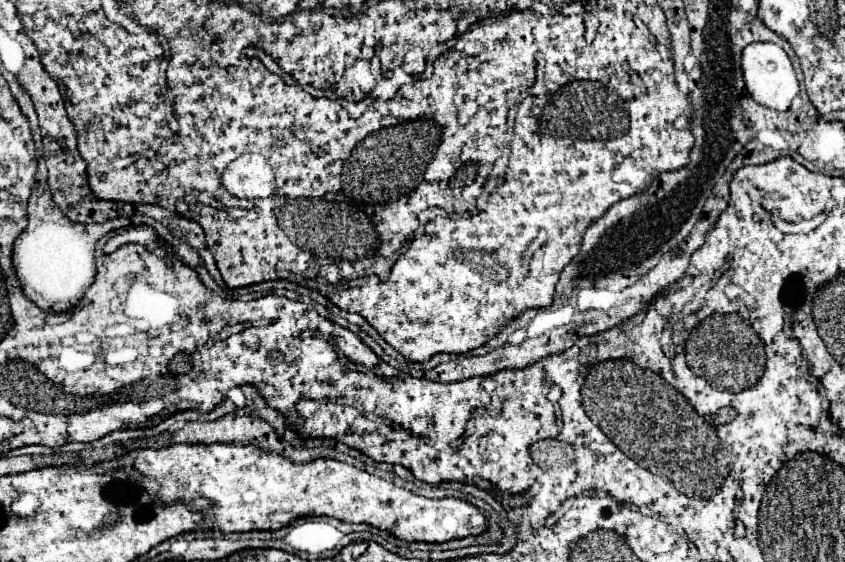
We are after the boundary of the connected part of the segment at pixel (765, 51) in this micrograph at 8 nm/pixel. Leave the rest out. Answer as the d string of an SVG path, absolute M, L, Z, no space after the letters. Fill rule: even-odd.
M753 42L743 50L741 56L741 70L745 78L747 92L753 96L755 102L773 108L773 110L787 110L793 98L799 94L799 82L793 70L793 64L785 50L773 42Z

